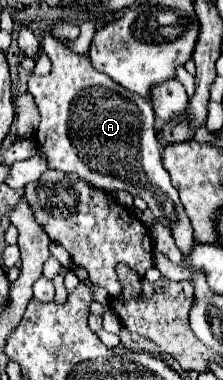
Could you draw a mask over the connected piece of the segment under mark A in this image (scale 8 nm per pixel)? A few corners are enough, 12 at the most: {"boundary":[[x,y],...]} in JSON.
{"boundary":[[49,34],[27,90],[49,168],[195,244],[151,102]]}

